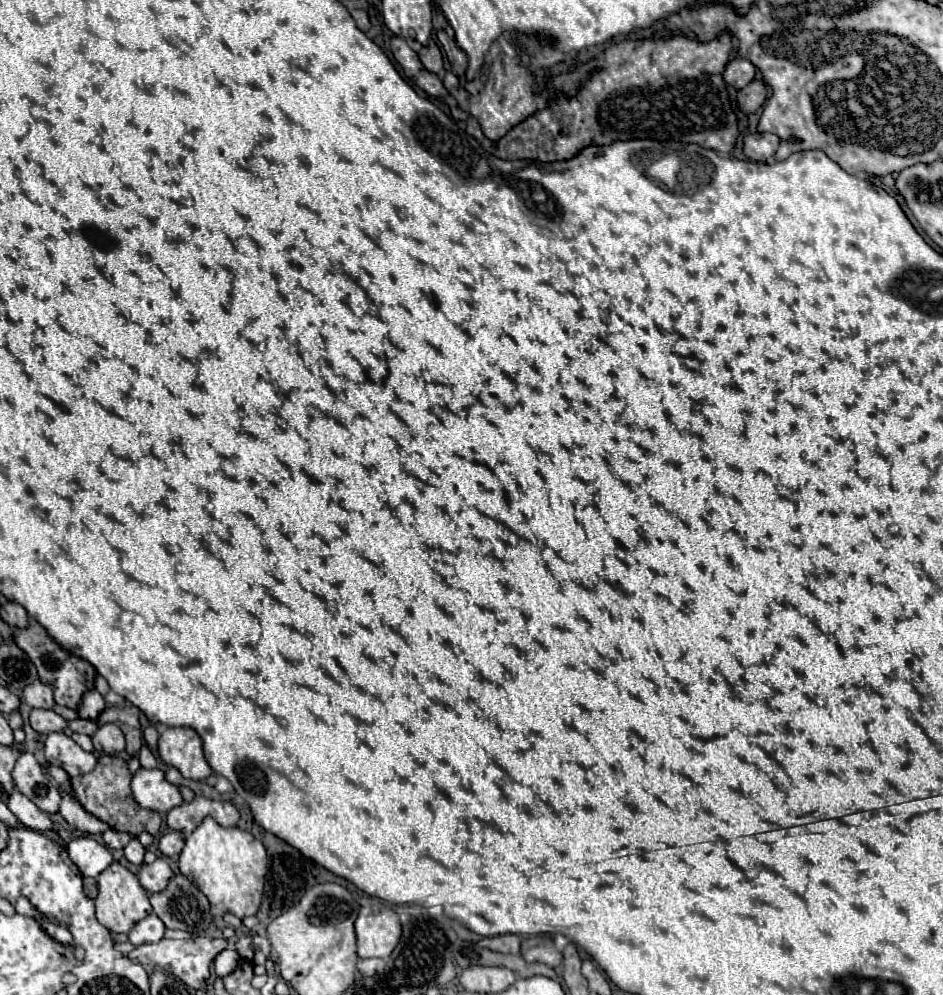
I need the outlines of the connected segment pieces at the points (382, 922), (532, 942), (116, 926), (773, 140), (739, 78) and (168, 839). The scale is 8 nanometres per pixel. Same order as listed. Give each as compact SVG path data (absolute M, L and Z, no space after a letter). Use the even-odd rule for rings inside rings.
M387 904L363 906L355 920L359 958L389 958L401 938L397 912Z
M533 936L525 938L521 944L521 956L527 962L541 962L551 968L557 968L563 962L561 952L555 948L553 940L547 936Z
M113 862L107 870L103 870L99 874L97 888L99 888L99 894L95 898L97 920L111 932L125 932L127 934L139 920L143 920L145 916L149 916L153 912L151 904L147 900L147 894L143 890L143 886L139 884L139 880L135 878L135 874L131 874L119 862Z
M749 134L745 138L743 150L755 162L773 162L773 156L779 148L779 138L775 134Z
M737 56L725 68L725 82L735 88L743 88L755 78L755 72L757 68L751 62L747 62L747 58Z
M175 830L175 832L167 832L161 840L159 840L159 850L165 854L165 856L175 856L183 850L185 846L185 834L181 830Z

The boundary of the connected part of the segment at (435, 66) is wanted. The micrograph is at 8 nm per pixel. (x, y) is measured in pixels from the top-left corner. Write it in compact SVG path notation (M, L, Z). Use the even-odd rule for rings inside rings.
M435 42L423 47L418 52L423 67L431 73L439 73L443 69L443 56L441 49Z

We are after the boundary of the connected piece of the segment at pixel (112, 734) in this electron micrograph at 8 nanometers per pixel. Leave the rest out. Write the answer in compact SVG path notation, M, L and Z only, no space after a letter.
M105 724L91 738L97 754L119 754L125 750L125 736L115 724Z

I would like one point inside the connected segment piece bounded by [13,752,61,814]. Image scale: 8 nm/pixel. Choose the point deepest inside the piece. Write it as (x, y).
(28, 776)

